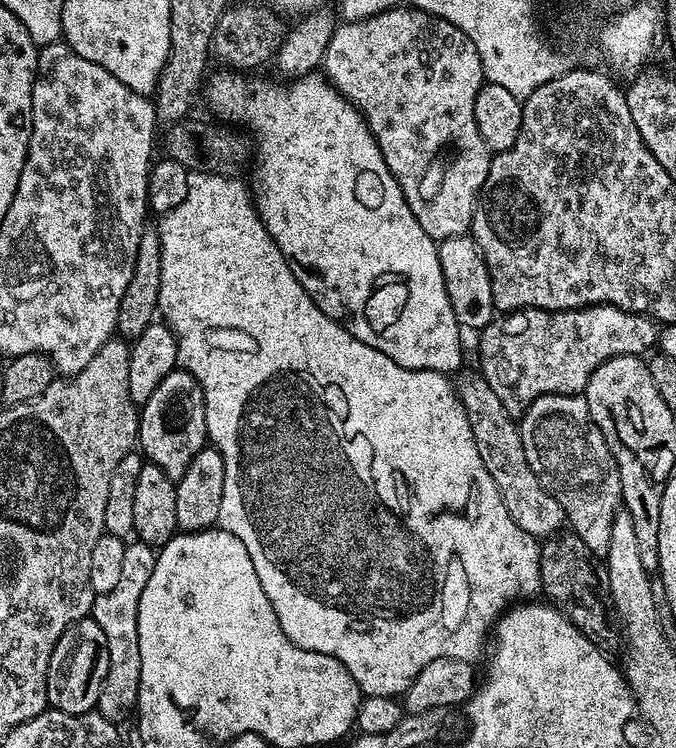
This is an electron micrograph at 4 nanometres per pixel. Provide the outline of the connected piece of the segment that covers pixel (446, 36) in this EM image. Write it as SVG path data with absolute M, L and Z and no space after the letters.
M397 6L387 8L384 12L365 20L337 23L330 42L326 46L322 72L332 87L338 89L363 114L368 128L376 136L378 146L382 150L382 158L386 158L386 166L390 166L390 174L394 174L414 218L418 218L418 226L422 226L422 230L426 230L426 234L430 234L437 242L451 236L465 235L472 227L472 211L476 205L476 193L480 191L482 182L486 182L490 159L486 142L482 142L482 134L478 134L478 122L474 122L474 98L478 98L478 90L486 82L482 58L478 58L478 50L474 50L474 42L470 42L470 38L466 38L466 34L462 34L462 30L458 30L458 26L446 22L446 18L438 18L420 8Z

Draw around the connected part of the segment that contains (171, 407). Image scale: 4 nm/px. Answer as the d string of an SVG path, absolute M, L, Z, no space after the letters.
M177 370L166 374L158 390L150 394L148 401L139 409L140 430L138 448L151 463L162 466L172 480L180 480L186 474L186 466L206 446L206 406L202 386L188 372Z

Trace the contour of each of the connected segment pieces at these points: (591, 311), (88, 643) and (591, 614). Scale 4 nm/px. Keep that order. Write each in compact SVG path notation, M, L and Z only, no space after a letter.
M592 304L589 308L566 308L563 312L549 312L546 308L521 308L518 312L509 312L507 314L497 315L490 323L479 333L480 336L480 356L484 359L484 368L482 375L486 382L490 382L490 390L498 394L502 406L513 418L519 418L527 412L528 408L539 396L574 396L583 393L584 387L590 382L590 374L598 370L598 366L604 360L609 360L615 356L640 356L647 353L648 347L655 345L658 340L658 324L651 316L642 312L627 312L621 308L616 308L612 304Z
M91 618L74 622L65 630L62 638L58 638L50 658L46 678L48 708L75 716L93 711L109 666L110 654L106 650L106 634L102 634L102 626Z
M571 530L547 537L540 544L540 587L543 595L564 613L566 619L583 636L590 638L601 653L612 652L622 644L620 616L612 604L608 570L603 563L596 562L592 551Z

